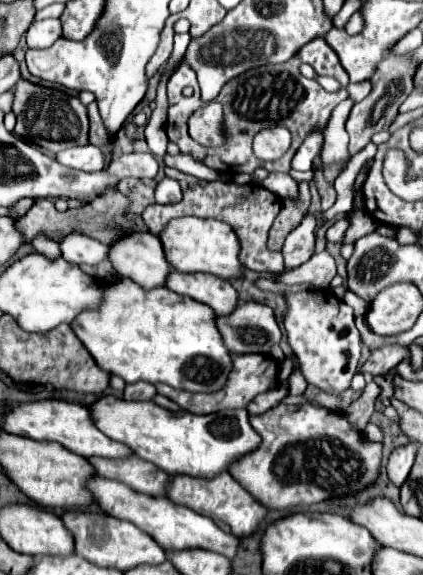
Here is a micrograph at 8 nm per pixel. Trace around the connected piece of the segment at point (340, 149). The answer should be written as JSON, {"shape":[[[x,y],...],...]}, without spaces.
{"shape":[[[347,98],[331,114],[327,128],[323,130],[323,136],[325,136],[325,146],[323,146],[323,154],[321,154],[323,166],[329,166],[333,162],[345,162],[349,158],[349,154],[347,154],[349,136],[345,132],[345,120],[347,120],[351,108],[353,108],[353,102]]]}

